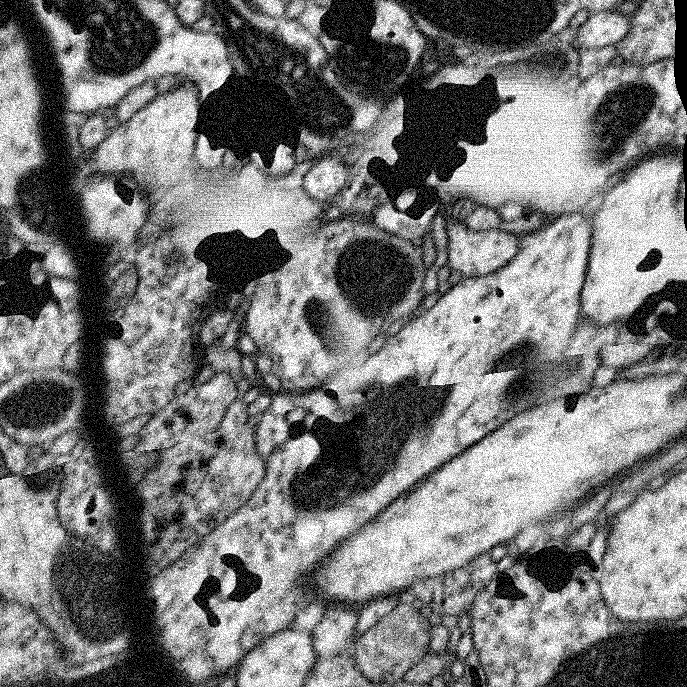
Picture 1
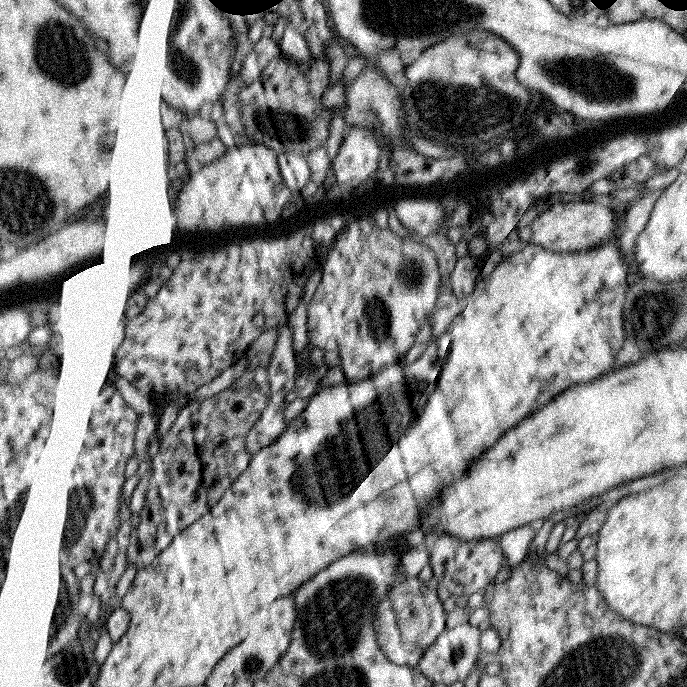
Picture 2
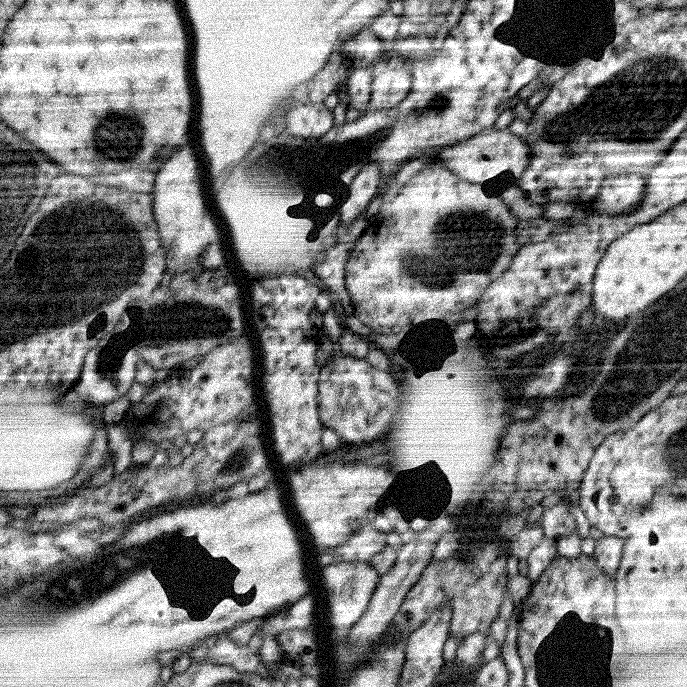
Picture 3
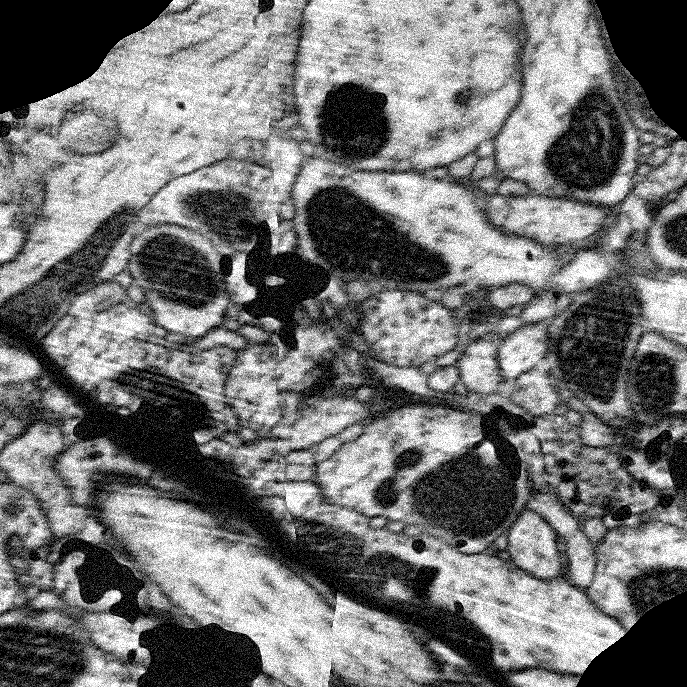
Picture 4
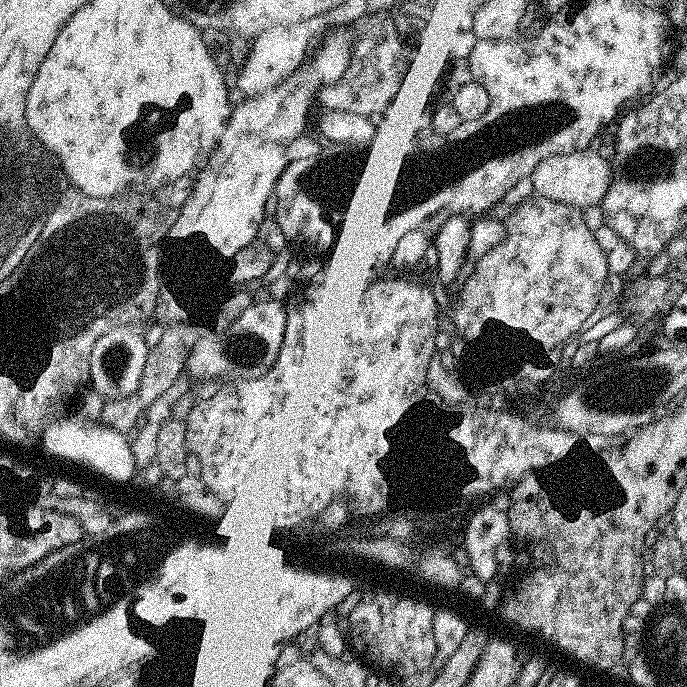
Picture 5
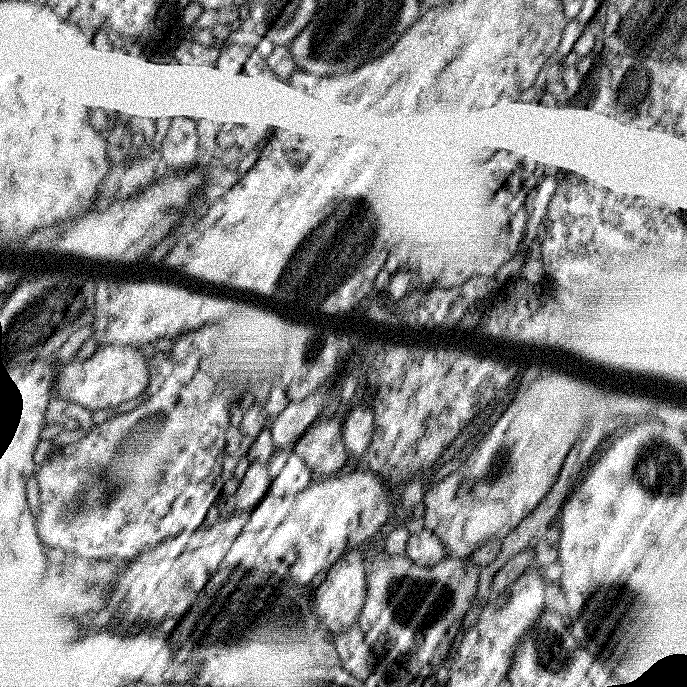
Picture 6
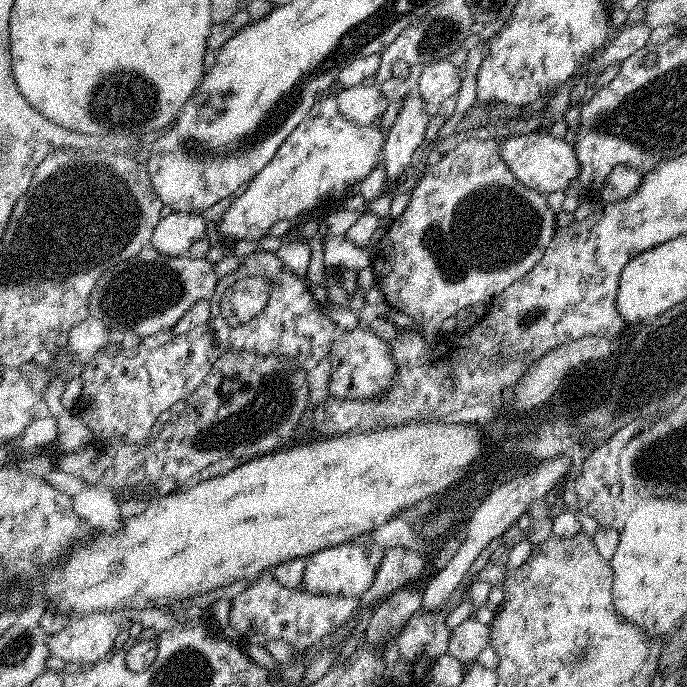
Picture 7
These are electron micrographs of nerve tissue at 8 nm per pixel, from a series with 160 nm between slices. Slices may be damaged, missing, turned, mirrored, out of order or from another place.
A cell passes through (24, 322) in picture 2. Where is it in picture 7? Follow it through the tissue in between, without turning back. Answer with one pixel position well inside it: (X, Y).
(176, 234)

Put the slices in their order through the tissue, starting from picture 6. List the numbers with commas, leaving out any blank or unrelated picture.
6, 2, 1, 4, 7, 3, 5

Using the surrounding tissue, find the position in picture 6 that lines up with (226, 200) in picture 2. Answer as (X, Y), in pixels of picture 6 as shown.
(492, 502)

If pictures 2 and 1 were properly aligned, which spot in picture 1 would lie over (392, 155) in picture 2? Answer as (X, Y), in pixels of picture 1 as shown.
(307, 114)

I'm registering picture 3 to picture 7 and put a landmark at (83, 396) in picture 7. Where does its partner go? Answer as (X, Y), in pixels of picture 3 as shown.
(99, 435)

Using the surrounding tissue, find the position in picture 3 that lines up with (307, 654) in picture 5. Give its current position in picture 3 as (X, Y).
(218, 656)

